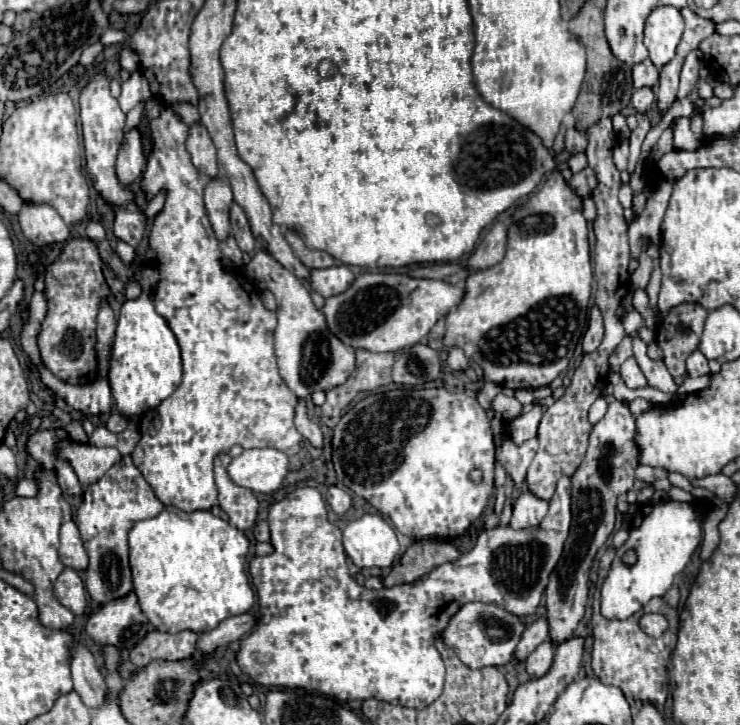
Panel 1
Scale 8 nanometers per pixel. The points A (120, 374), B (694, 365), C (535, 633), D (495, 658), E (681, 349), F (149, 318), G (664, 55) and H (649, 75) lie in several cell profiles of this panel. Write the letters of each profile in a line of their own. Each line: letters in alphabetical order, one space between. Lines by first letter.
A F
B
C
D
E
G
H

